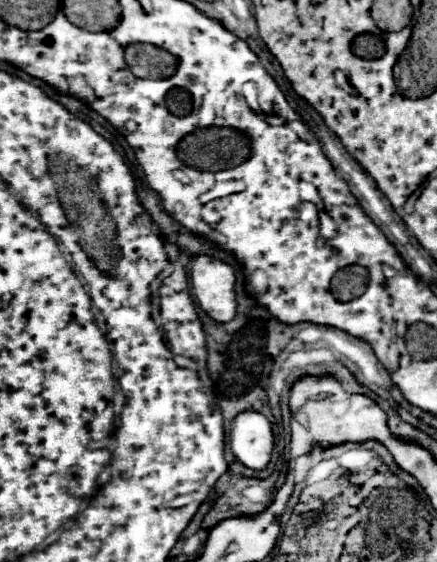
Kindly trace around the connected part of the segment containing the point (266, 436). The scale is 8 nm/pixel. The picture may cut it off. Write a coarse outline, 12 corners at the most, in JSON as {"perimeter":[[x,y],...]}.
{"perimeter":[[256,413],[232,421],[234,455],[264,469],[272,455],[270,421]]}

